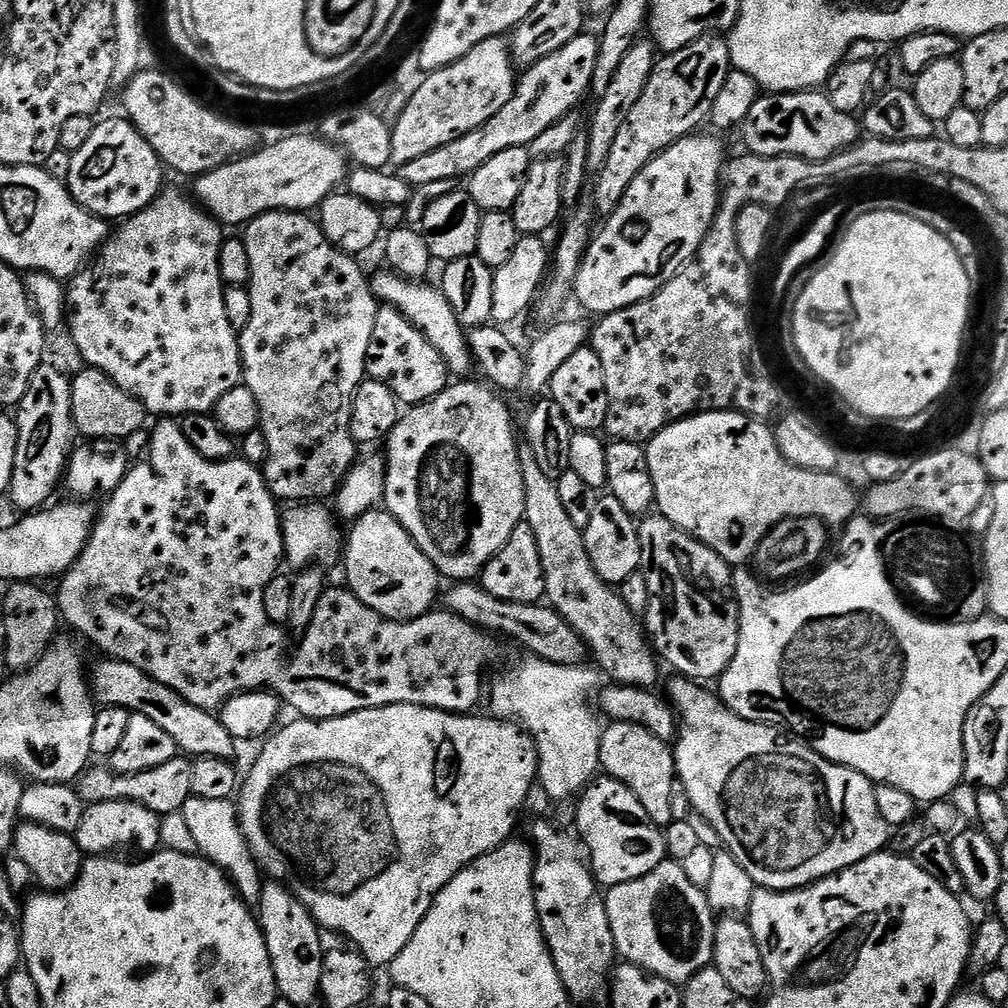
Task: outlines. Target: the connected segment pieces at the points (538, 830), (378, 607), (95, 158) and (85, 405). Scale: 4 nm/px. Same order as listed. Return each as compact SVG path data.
M544 820L534 821L530 847L534 853L534 906L544 935L544 945L554 958L554 966L569 997L573 1001L592 1000L603 988L605 991L618 960L601 885L597 884L591 867L582 856L580 861L571 838L559 832L554 825Z
M373 510L359 516L351 525L352 533L347 533L346 543L342 548L342 561L344 560L344 572L348 575L347 587L363 602L370 606L385 620L413 620L419 616L425 616L433 611L438 593L441 591L442 577L436 568L426 558L424 551L412 540L412 536L401 524L386 510Z
M127 118L119 119L101 119L97 123L86 146L72 153L70 174L66 181L67 190L76 203L109 222L123 221L151 204L160 195L166 175L166 169L158 154L154 154L150 142L138 134Z
M81 367L77 376L71 377L72 393L70 406L72 407L72 420L76 423L77 433L89 441L115 440L127 441L127 436L132 436L146 421L146 413L142 402L126 390L122 390L109 376L102 374L96 368Z

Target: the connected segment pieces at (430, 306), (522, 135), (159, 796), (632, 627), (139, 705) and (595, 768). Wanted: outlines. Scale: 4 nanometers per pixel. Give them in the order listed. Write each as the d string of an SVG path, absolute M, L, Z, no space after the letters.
M383 270L375 277L371 277L372 292L381 305L391 306L399 310L416 329L442 354L444 365L449 373L456 378L464 378L468 371L473 371L474 361L472 351L468 345L468 332L460 319L454 314L450 302L445 298L439 287L431 288L428 282L408 280L404 276L397 276L391 270Z
M582 34L574 38L574 42L562 46L562 50L550 54L550 58L542 58L542 62L527 69L519 77L510 102L506 102L506 106L502 106L502 110L498 110L490 122L478 126L478 130L470 130L470 134L454 142L446 142L446 146L438 146L438 150L430 150L430 154L422 154L422 158L414 158L414 162L399 165L398 175L402 182L411 184L416 190L440 186L436 184L443 180L471 176L478 166L482 166L482 162L490 162L490 158L494 158L494 154L502 154L502 150L527 148L534 138L538 138L538 134L550 130L550 126L554 126L562 117L575 113L580 99L589 95L599 50L597 37Z
M177 754L170 762L162 762L162 766L154 766L154 770L142 770L138 774L118 774L108 766L104 768L92 766L80 775L78 791L85 805L129 800L138 802L146 806L146 810L154 810L160 817L164 817L172 812L180 812L184 801L192 795L191 769L192 760L180 754Z
M520 448L520 465L524 475L524 520L534 530L534 542L538 542L547 603L584 639L601 673L608 674L615 683L655 689L661 665L641 621L622 602L619 591L598 578L590 554L586 554L584 533L566 514L562 498L558 498L556 481L542 474L534 450Z
M101 659L90 672L90 687L93 699L103 707L116 705L130 712L140 713L153 719L172 738L177 749L187 757L208 756L232 760L236 741L222 726L219 717L186 701L176 690L158 682L153 676L122 660Z
M531 654L521 657L509 672L502 673L493 682L490 712L495 719L515 721L530 733L538 754L539 787L544 787L552 800L568 800L583 793L601 771L602 724L596 721L597 713L592 713L587 704L588 695L597 691L602 676L592 666L562 666Z

